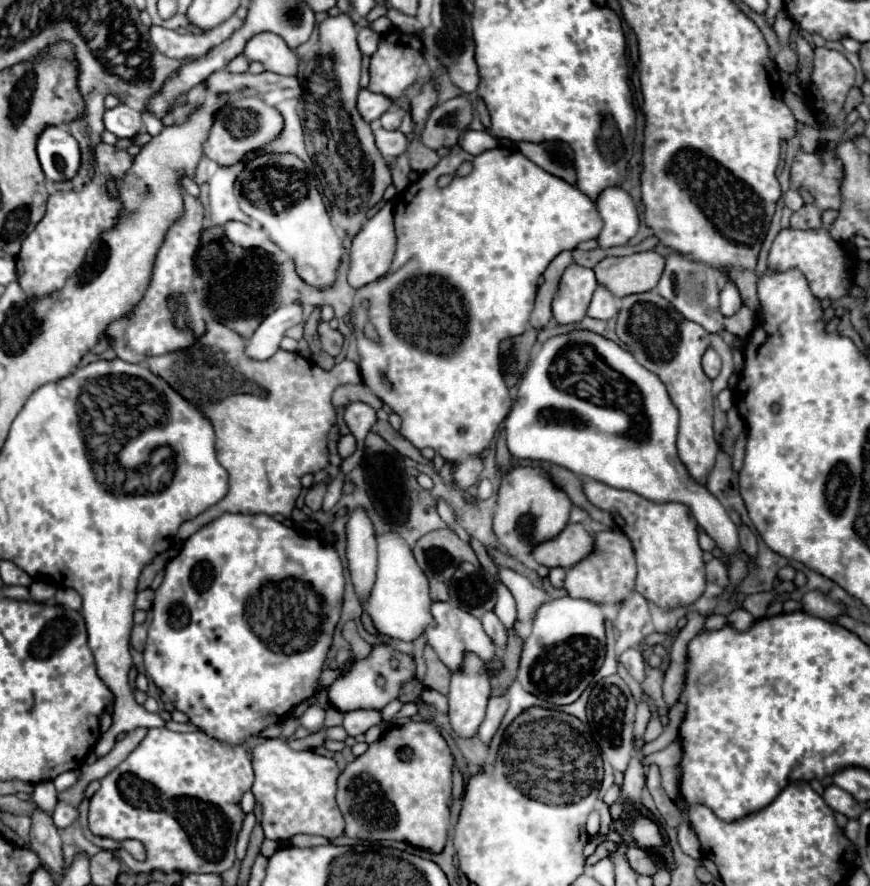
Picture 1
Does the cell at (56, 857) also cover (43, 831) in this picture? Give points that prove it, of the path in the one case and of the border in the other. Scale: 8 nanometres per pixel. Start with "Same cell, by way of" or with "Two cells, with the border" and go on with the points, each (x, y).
Same cell, by way of (52, 831)

